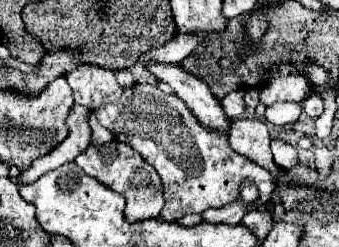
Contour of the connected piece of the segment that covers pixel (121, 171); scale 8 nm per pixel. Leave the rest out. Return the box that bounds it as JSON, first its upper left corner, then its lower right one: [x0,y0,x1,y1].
[75,142,163,222]

